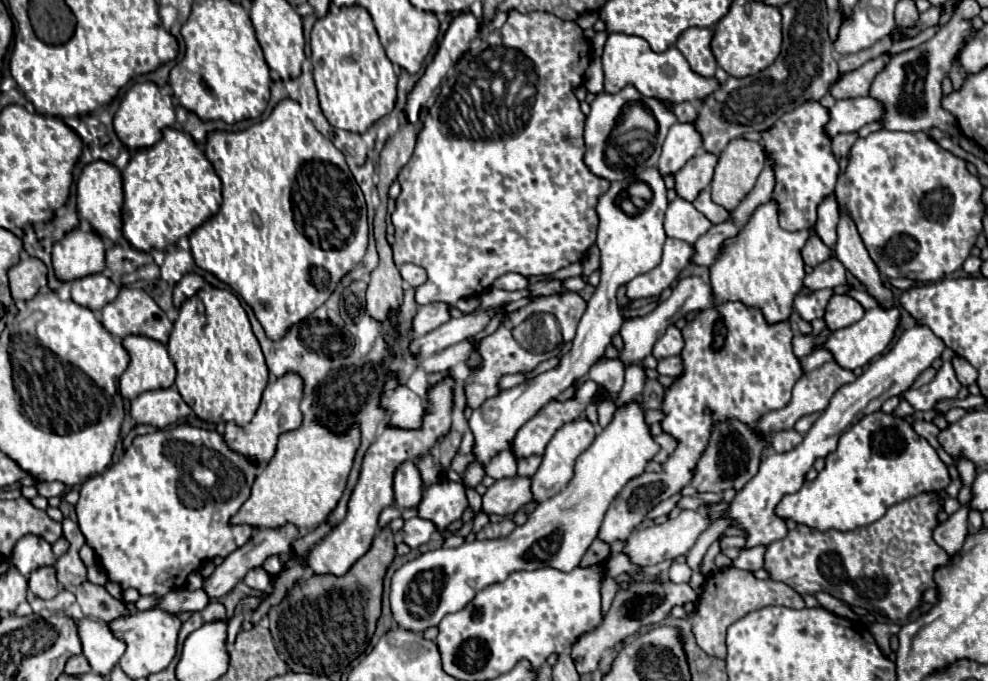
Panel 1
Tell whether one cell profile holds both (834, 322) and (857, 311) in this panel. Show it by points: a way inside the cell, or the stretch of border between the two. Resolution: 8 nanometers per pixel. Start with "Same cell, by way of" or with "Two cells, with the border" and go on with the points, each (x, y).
Same cell, by way of (845, 320)

